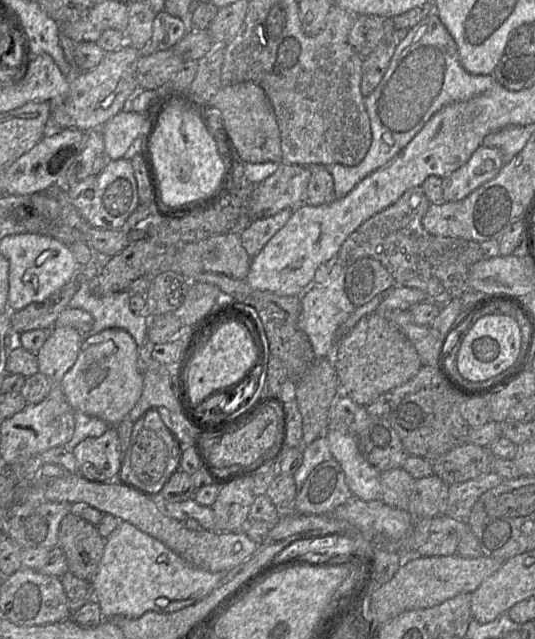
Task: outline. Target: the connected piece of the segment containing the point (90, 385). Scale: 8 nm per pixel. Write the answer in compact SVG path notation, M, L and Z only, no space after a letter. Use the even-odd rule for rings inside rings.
M111 328L84 339L76 362L56 385L60 385L75 412L100 418L115 427L140 399L143 382L139 348L134 339L125 330Z

